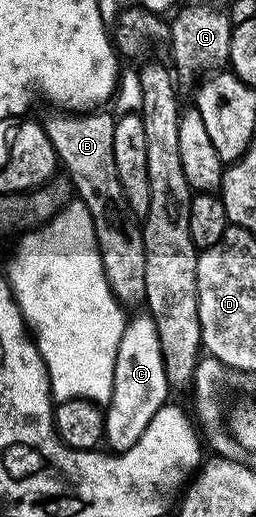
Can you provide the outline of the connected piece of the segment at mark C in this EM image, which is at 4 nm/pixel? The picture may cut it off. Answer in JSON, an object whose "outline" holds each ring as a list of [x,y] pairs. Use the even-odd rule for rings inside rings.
{"outline":[[[138,312],[126,323],[124,332],[116,348],[116,368],[112,396],[105,407],[106,433],[105,445],[111,451],[121,452],[132,448],[140,436],[144,436],[144,428],[152,424],[152,416],[167,405],[172,391],[168,384],[168,376],[164,372],[164,356],[160,348],[160,332],[156,332],[156,324],[148,312]]]}

